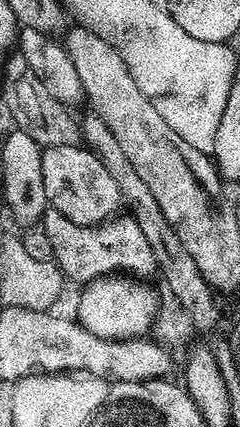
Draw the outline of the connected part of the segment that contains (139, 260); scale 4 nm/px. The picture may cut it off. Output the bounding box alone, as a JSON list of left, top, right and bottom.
[44,209,157,285]

